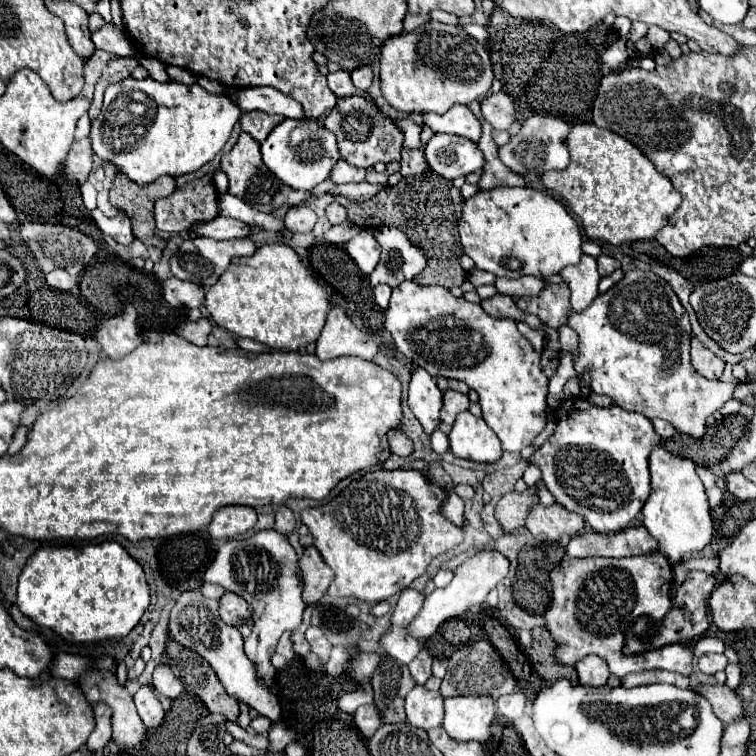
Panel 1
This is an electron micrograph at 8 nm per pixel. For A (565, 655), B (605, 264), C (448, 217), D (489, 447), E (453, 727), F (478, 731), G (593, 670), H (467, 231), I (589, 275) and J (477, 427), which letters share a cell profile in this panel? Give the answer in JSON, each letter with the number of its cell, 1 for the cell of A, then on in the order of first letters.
{"A":1,"B":2,"C":3,"D":4,"E":5,"F":5,"G":6,"H":7,"I":8,"J":4}

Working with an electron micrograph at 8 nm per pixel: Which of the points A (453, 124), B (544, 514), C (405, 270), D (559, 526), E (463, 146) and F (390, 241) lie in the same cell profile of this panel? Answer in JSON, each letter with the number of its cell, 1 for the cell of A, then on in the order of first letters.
{"A":1,"B":2,"C":3,"D":2,"E":4,"F":3}

